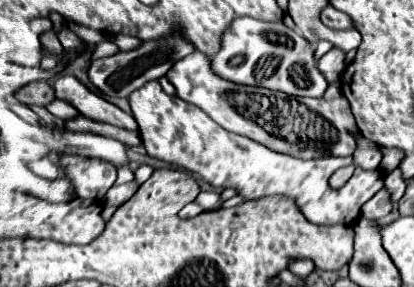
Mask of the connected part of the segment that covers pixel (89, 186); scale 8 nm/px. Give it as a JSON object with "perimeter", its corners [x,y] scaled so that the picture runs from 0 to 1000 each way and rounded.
{"perimeter":[[[155,540],[150,575],[159,617],[174,624],[179,666],[193,693],[242,700],[280,631],[280,582],[246,554],[164,554],[164,540]]]}

